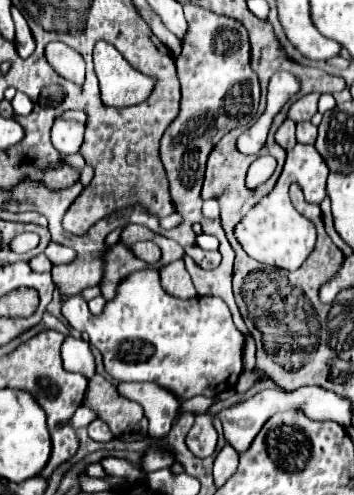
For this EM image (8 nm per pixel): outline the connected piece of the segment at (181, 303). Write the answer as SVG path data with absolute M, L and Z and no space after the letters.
M137 271L137 273L129 275L129 277L119 285L119 289L117 289L117 297L115 297L113 301L109 301L109 303L107 303L105 311L103 311L99 317L95 317L95 315L91 315L91 313L89 313L89 309L87 309L87 301L85 301L81 295L71 297L71 299L69 299L69 303L67 303L67 305L63 305L63 317L65 317L65 319L69 321L69 325L71 325L71 327L75 327L77 331L87 331L87 333L89 333L89 343L101 351L107 373L109 373L111 377L115 377L119 383L131 383L131 381L153 381L153 383L157 383L157 385L161 385L161 387L165 387L165 389L169 389L169 391L177 393L177 395L179 395L179 397L183 397L183 399L191 399L191 397L195 397L195 395L215 397L215 395L219 395L221 391L233 389L233 387L235 387L235 383L237 383L237 379L239 379L239 375L241 375L241 371L243 371L243 363L241 363L241 359L243 359L243 345L245 345L245 337L243 337L243 333L235 327L235 323L233 323L233 319L231 319L231 311L227 309L227 303L225 303L223 299L219 299L219 297L175 299L175 297L171 297L171 295L167 295L167 293L163 291L163 287L161 287L161 283L159 283L159 273L157 273L157 271Z

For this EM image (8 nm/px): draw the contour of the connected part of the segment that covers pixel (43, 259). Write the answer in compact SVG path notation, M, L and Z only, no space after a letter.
M44 253L33 257L29 261L29 266L31 267L31 269L33 269L33 271L39 273L51 272L51 269L53 267L52 263Z

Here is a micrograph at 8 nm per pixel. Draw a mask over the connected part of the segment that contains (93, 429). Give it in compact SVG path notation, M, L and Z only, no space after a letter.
M101 419L93 421L93 423L91 423L87 429L89 429L89 437L91 437L91 439L95 439L95 441L105 443L105 441L111 441L111 439L113 439L113 435L109 433L107 423L103 423Z

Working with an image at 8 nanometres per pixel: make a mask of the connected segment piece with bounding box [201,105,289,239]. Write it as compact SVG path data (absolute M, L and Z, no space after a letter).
M285 105L285 109L281 109L281 111L277 113L277 117L275 117L275 121L273 121L273 125L271 125L271 131L269 131L267 145L263 147L263 153L265 153L265 155L273 155L273 157L277 159L277 167L275 173L273 173L261 187L257 187L254 190L245 187L245 173L247 173L249 165L253 163L253 159L255 159L257 155L243 155L243 153L239 153L239 151L235 149L235 141L237 141L237 137L243 133L243 129L233 129L233 131L229 131L229 133L213 147L213 151L209 153L201 196L203 200L207 200L213 198L213 195L219 195L219 205L223 207L223 209L221 209L221 221L223 221L223 229L225 229L225 233L227 233L227 239L233 235L235 223L239 223L239 221L243 219L243 215L245 215L249 209L253 208L257 202L272 191L281 174L286 160L286 151L281 145L275 143L273 135L275 135L275 131L279 129L279 125L287 119L287 111L289 111L289 105Z

